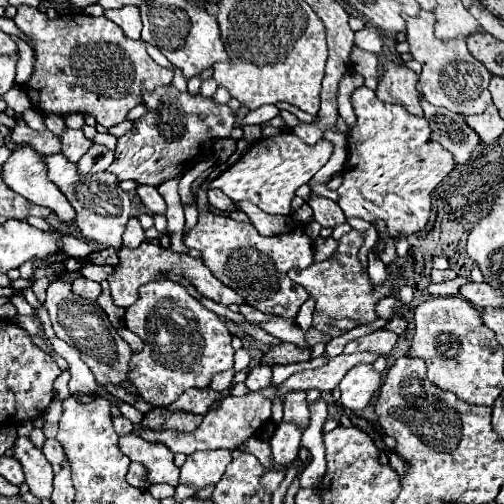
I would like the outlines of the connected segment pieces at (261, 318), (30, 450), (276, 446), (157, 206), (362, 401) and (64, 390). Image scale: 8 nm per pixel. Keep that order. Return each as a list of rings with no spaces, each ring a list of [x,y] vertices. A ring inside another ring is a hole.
[[[240,304],[238,308],[240,308],[240,314],[242,314],[246,320],[250,320],[250,322],[256,322],[256,324],[262,324],[262,322],[266,322],[266,320],[274,318],[274,316],[270,316],[270,314],[262,314],[260,310],[256,310],[256,308],[248,306],[248,304]]]
[[[18,438],[14,444],[14,456],[20,460],[26,484],[30,486],[30,492],[38,498],[50,498],[54,490],[54,472],[50,462],[42,456],[42,452],[30,442],[30,438]]]
[[[282,422],[270,440],[272,462],[280,466],[288,466],[290,462],[294,462],[300,450],[300,436],[302,436],[302,430],[298,426]]]
[[[138,186],[136,192],[138,192],[142,204],[152,214],[166,214],[166,202],[164,202],[164,198],[158,194],[158,190],[154,186]]]
[[[358,364],[340,382],[342,404],[352,412],[360,412],[368,406],[372,394],[380,388],[382,374],[378,374],[370,364]]]
[[[62,370],[62,374],[60,374],[60,376],[56,378],[56,382],[54,382],[54,398],[64,400],[66,396],[70,396],[68,382],[70,382],[70,372],[68,372],[68,370]]]

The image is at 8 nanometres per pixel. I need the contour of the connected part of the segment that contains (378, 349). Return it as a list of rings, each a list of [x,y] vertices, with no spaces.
[[[378,330],[378,332],[372,332],[372,334],[364,336],[364,338],[356,338],[356,340],[348,342],[346,348],[344,348],[344,354],[352,354],[352,352],[372,352],[372,354],[386,356],[394,348],[396,338],[398,336],[394,332]]]

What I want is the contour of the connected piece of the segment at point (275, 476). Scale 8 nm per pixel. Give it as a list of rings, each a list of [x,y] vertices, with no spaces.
[[[266,470],[264,476],[262,476],[262,486],[264,486],[264,490],[272,494],[272,492],[280,486],[280,482],[284,480],[284,476],[286,476],[284,470]]]

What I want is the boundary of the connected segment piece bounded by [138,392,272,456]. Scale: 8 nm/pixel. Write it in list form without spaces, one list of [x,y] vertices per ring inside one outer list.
[[[246,394],[246,396],[226,396],[222,398],[222,402],[218,404],[218,408],[208,410],[204,414],[204,422],[200,424],[200,428],[196,428],[194,432],[174,432],[174,430],[164,430],[164,432],[154,432],[148,428],[140,428],[138,434],[148,440],[148,442],[162,442],[166,444],[172,452],[182,452],[182,454],[192,454],[196,450],[212,450],[212,448],[226,448],[226,450],[234,450],[240,446],[240,442],[246,442],[264,422],[268,422],[272,416],[272,402],[262,398],[260,394]]]

